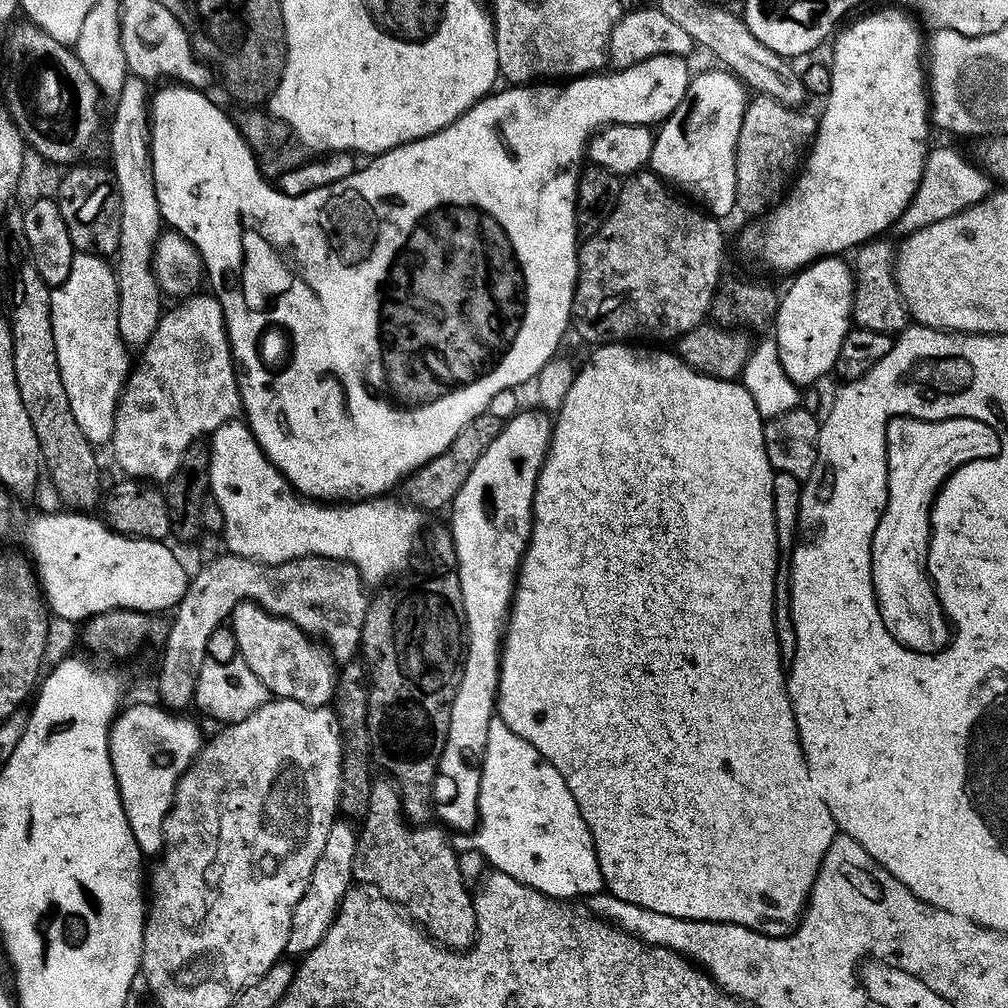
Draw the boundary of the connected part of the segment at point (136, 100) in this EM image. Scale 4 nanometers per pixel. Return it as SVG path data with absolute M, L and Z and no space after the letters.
M129 75L115 101L116 113L112 116L112 129L108 132L108 152L112 155L110 171L118 182L120 195L118 330L125 345L132 350L143 349L154 334L162 315L161 297L154 275L154 251L162 235L162 221L152 177L150 91L147 87L149 85L141 77Z

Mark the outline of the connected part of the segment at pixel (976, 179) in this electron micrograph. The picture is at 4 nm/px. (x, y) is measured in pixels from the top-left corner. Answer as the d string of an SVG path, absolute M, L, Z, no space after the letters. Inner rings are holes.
M933 147L924 162L922 176L912 195L911 202L906 210L896 221L895 231L901 234L917 232L920 228L930 226L942 218L950 218L972 204L978 204L985 196L989 195L990 180L975 163L970 164L952 148ZM973 164L973 165L972 165Z

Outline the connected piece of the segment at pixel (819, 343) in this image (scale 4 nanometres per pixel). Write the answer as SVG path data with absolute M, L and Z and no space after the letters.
M840 258L816 260L791 277L792 285L780 296L780 308L774 321L774 339L782 370L797 386L812 384L831 373L838 350L848 337L852 318L854 272Z

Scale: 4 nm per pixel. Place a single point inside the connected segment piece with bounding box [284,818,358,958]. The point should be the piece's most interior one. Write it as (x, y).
(331, 878)

